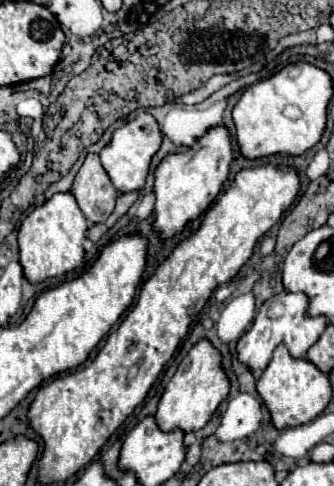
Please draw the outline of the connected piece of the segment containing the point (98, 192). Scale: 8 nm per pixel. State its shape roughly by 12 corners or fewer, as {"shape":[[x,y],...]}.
{"shape":[[86,156],[72,194],[90,222],[112,214],[118,190]]}

